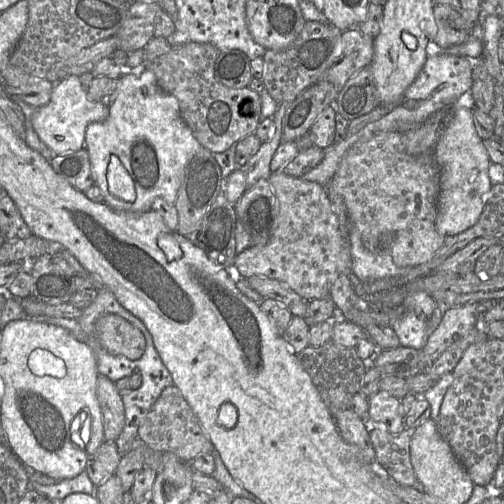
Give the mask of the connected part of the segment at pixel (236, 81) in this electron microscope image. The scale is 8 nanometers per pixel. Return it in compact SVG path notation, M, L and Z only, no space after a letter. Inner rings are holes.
M240 50L222 51L215 61L215 77L232 89L248 87L253 79L250 62Z

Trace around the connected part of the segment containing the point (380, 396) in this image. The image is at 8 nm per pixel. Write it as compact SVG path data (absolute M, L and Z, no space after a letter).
M378 391L369 398L366 420L371 425L384 424L393 434L398 434L406 428L401 400L385 391Z

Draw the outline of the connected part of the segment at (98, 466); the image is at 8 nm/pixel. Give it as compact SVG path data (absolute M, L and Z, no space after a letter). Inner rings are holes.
M104 441L97 451L89 458L85 472L91 482L98 487L110 476L115 474L121 455L115 441Z

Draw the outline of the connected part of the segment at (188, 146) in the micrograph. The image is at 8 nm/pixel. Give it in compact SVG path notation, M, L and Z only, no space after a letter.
M143 67L141 73L125 70L119 78L115 100L109 106L109 115L102 122L90 123L85 132L94 184L104 196L104 202L119 211L145 212L151 209L156 197L175 205L185 168L202 147L183 121L177 99L160 89L154 73Z

